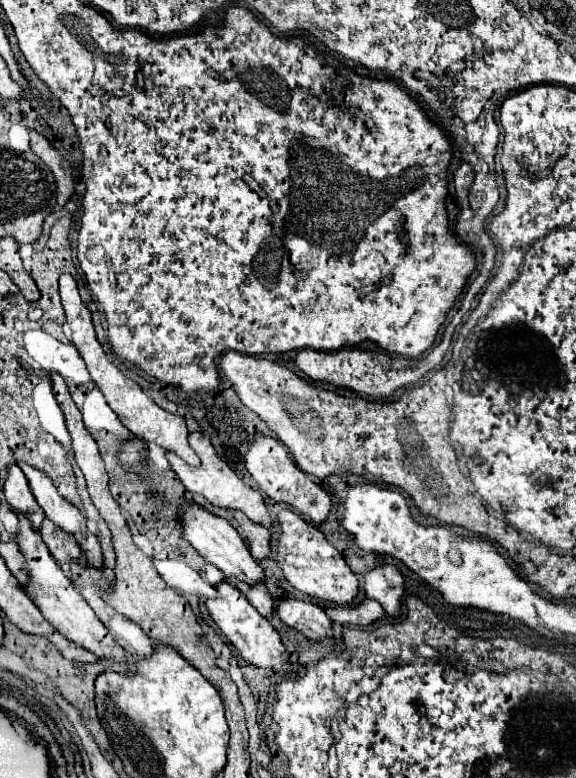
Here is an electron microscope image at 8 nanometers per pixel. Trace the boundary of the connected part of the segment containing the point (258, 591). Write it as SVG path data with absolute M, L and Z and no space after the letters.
M258 583L256 587L248 587L246 599L258 609L260 615L270 617L274 613L274 597L268 593L264 583Z

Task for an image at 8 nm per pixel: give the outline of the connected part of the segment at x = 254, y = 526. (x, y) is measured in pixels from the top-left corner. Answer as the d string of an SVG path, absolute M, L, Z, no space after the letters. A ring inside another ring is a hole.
M236 511L234 513L240 529L244 531L246 539L248 539L248 547L252 551L252 557L262 561L270 555L270 531L266 527L260 527L258 523L252 523L244 513Z

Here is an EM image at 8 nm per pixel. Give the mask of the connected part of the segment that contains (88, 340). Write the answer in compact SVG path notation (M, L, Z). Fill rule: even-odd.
M62 275L60 277L60 295L62 295L62 307L66 311L66 321L70 325L70 341L74 343L74 347L78 349L80 357L84 359L86 367L88 367L88 373L92 377L92 381L96 383L96 387L102 391L102 395L106 397L108 405L112 407L112 411L118 415L118 419L122 421L124 427L128 427L138 439L146 441L146 443L156 443L160 445L164 451L170 451L170 453L176 453L180 459L184 459L188 465L194 465L198 467L200 465L200 459L194 455L192 447L188 445L188 429L186 429L186 423L182 417L178 415L172 415L168 411L164 411L162 407L158 407L142 389L138 383L134 383L132 379L124 377L116 365L112 365L102 349L102 345L98 343L96 339L96 333L94 333L94 325L92 325L92 317L90 317L90 311L88 307L82 303L80 299L80 293L78 293L78 287L76 287L76 281L72 275Z

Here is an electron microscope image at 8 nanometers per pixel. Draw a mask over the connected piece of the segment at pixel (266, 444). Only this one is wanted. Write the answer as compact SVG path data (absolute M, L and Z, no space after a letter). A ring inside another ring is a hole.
M258 437L246 455L246 469L252 475L252 479L256 481L256 485L260 487L260 491L264 491L270 499L290 505L290 509L294 509L296 513L314 521L316 525L320 525L328 519L328 513L332 509L330 495L320 485L316 485L310 475L300 471L294 457L286 449L286 445L280 443L278 439Z

